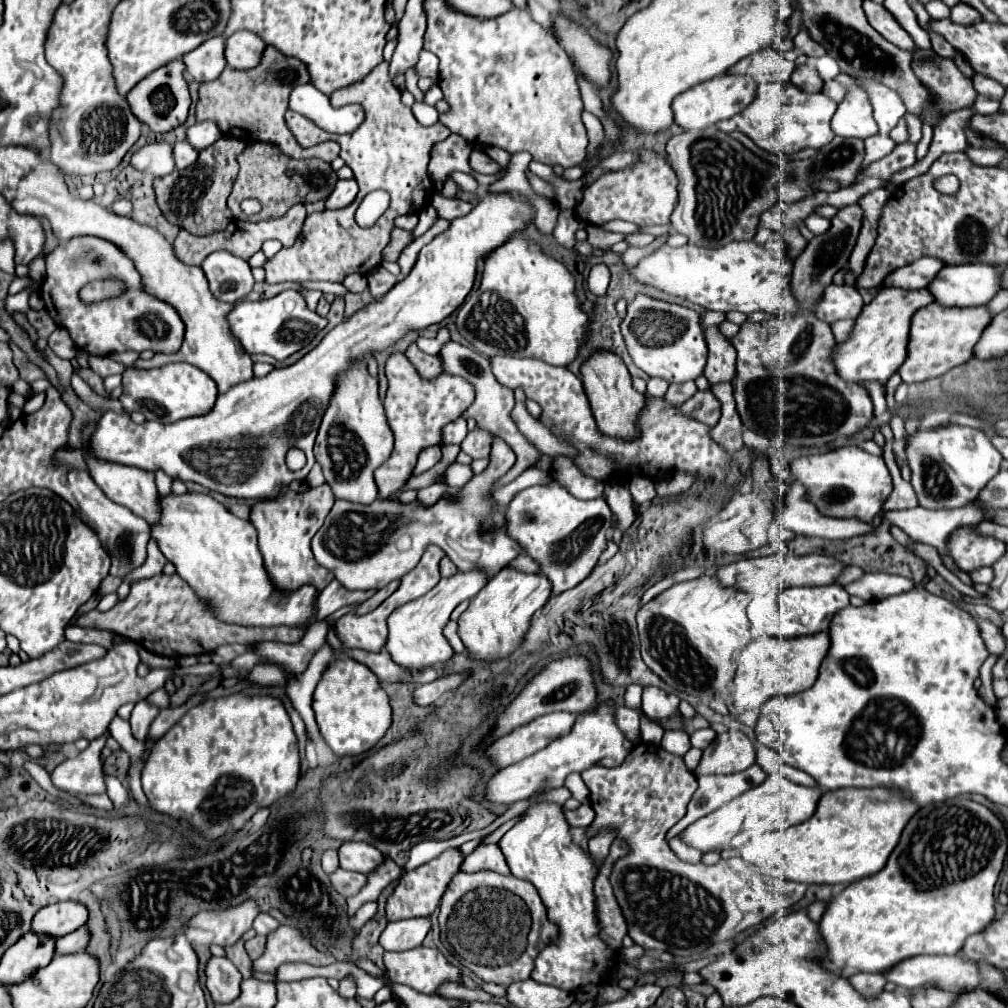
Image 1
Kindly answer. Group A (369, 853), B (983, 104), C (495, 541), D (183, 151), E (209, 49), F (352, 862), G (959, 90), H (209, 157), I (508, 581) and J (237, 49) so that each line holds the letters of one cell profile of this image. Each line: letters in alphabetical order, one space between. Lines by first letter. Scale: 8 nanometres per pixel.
A F
B
C
D
E
G
H
I
J

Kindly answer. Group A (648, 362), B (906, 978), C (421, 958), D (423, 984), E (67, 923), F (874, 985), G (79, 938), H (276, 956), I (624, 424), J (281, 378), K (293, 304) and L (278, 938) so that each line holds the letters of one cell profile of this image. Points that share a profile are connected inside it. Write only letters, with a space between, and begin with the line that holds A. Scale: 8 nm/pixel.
A
B
C D
E
F
G
H L
I
J
K

